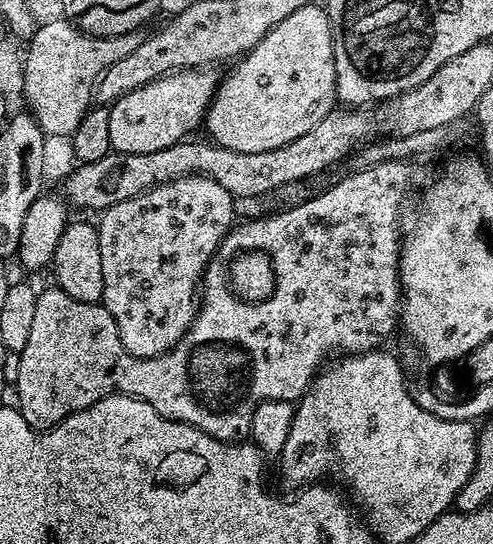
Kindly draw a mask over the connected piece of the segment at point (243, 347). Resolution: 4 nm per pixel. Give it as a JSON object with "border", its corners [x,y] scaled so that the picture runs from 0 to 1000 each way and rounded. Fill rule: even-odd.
{"border":[[[797,294],[783,298],[767,298],[759,305],[746,305],[738,313],[730,313],[726,316],[714,314],[708,316],[708,324],[698,327],[696,333],[686,333],[680,340],[669,340],[661,347],[661,355],[645,355],[639,353],[635,358],[627,360],[621,369],[611,373],[590,375],[586,381],[574,382],[580,384],[574,392],[556,392],[550,399],[540,399],[533,406],[507,406],[499,414],[499,423],[491,428],[491,443],[493,452],[499,458],[527,458],[531,463],[542,465],[548,472],[550,480],[556,482],[556,533],[548,537],[546,546],[535,553],[517,553],[513,557],[505,553],[493,553],[489,546],[477,546],[467,528],[460,524],[456,515],[450,517],[442,509],[426,509],[420,507],[414,517],[414,529],[406,539],[406,566],[396,574],[379,607],[369,614],[369,625],[361,629],[359,634],[353,636],[351,642],[343,642],[339,649],[329,649],[320,656],[272,656],[266,649],[256,643],[252,638],[252,631],[243,623],[243,616],[239,614],[239,603],[235,601],[235,594],[227,586],[227,579],[223,574],[215,570],[215,563],[205,557],[193,557],[187,553],[164,553],[162,550],[146,550],[146,542],[138,542],[128,535],[128,531],[120,531],[116,528],[103,528],[103,531],[83,533],[77,539],[77,548],[73,550],[73,581],[69,592],[65,594],[65,608],[57,616],[57,631],[49,631],[49,638],[45,640],[43,649],[34,651],[32,664],[37,664],[37,695],[32,695],[32,706],[39,715],[41,726],[41,744],[39,754],[43,757],[45,768],[53,772],[59,781],[67,785],[67,789],[79,792],[91,792],[97,789],[110,787],[112,781],[118,781],[126,774],[134,772],[136,767],[144,767],[148,759],[160,759],[166,752],[176,752],[178,748],[187,748],[187,741],[191,737],[201,737],[203,733],[211,733],[213,730],[223,728],[227,722],[252,722],[260,730],[280,730],[286,737],[300,739],[308,748],[316,748],[316,756],[325,763],[333,763],[343,774],[363,774],[365,778],[373,778],[375,781],[396,781],[400,789],[406,792],[414,792],[422,801],[434,803],[442,811],[454,811],[460,814],[473,813],[477,807],[491,807],[505,798],[507,779],[511,778],[511,763],[519,756],[519,748],[529,737],[592,737],[602,739],[604,732],[613,728],[615,722],[621,721],[621,713],[629,708],[629,702],[637,699],[641,688],[647,684],[649,673],[655,669],[653,654],[659,653],[661,647],[684,651],[688,645],[700,645],[704,651],[712,649],[738,649],[753,642],[765,642],[777,631],[775,625],[781,623],[783,618],[789,616],[791,610],[801,610],[803,599],[809,596],[809,581],[811,581],[811,518],[807,513],[807,461],[811,456],[811,421],[807,428],[807,382],[815,377],[815,360],[824,355],[824,346],[832,340],[832,311],[830,301],[822,294]]]}

